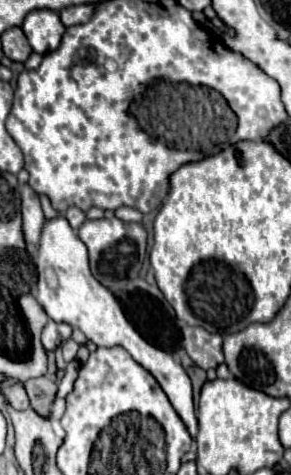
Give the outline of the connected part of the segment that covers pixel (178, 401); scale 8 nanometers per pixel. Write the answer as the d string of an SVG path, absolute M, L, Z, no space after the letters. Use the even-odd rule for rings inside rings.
M61 215L51 219L43 227L43 235L39 241L39 255L37 255L37 301L43 305L47 315L53 321L65 321L71 327L79 327L89 341L97 347L115 347L121 345L141 367L145 367L161 385L165 395L169 397L173 409L185 423L191 439L195 439L199 431L199 421L195 415L195 403L191 395L191 379L185 373L183 365L167 351L151 345L145 341L137 329L127 321L119 301L107 287L103 287L89 269L89 257L85 243L77 237L77 233L69 227L67 219Z

